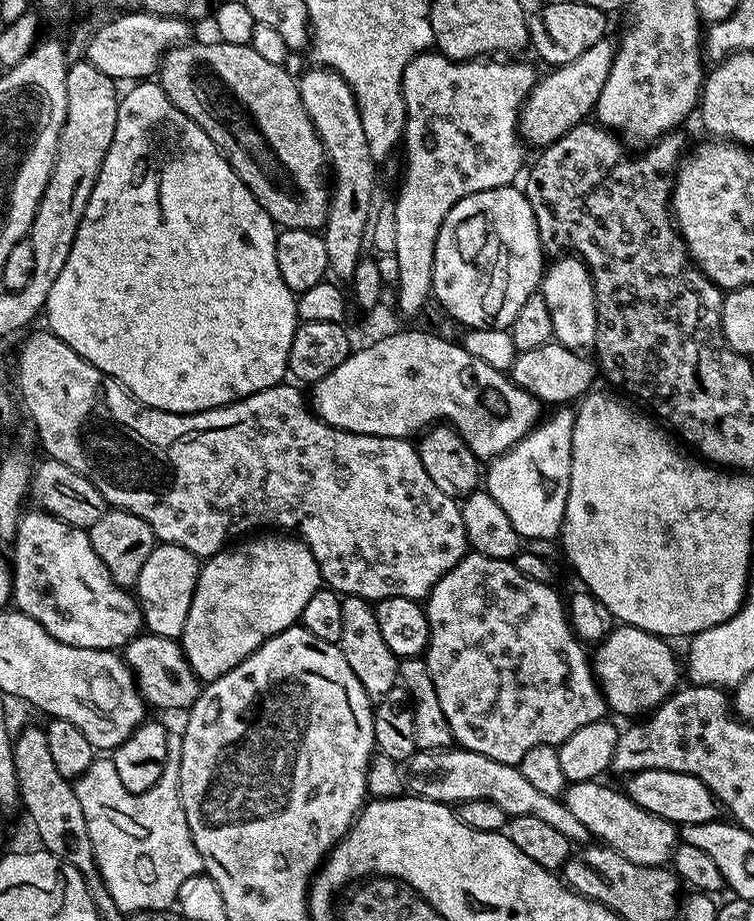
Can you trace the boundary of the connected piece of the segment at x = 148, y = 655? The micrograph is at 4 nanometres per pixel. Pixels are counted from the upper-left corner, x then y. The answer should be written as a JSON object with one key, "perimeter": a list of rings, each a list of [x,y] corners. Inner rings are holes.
{"perimeter":[[[141,634],[129,642],[122,655],[136,677],[136,686],[140,695],[149,705],[156,708],[191,709],[202,691],[202,681],[194,674],[190,662],[184,656],[184,650],[179,639],[171,640],[165,636]]]}

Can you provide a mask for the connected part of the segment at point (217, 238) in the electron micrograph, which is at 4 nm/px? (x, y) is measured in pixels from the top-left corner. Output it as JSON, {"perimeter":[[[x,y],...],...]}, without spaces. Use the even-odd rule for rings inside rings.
{"perimeter":[[[136,82],[129,88],[132,89],[120,96],[118,122],[114,122],[114,142],[110,142],[110,150],[106,150],[106,158],[102,162],[98,182],[94,182],[90,202],[86,202],[86,210],[82,214],[82,222],[78,226],[78,234],[74,238],[70,258],[66,260],[66,266],[62,266],[62,274],[58,274],[58,282],[54,282],[54,287],[50,289],[46,309],[46,317],[48,316],[47,327],[55,336],[62,338],[62,342],[66,342],[66,346],[73,348],[82,359],[90,362],[95,368],[105,372],[106,375],[114,377],[118,383],[123,384],[137,400],[141,400],[148,408],[157,408],[163,412],[178,412],[181,414],[205,412],[211,408],[223,408],[226,404],[233,404],[235,400],[244,400],[247,396],[254,395],[255,392],[261,392],[270,386],[281,383],[288,372],[288,355],[290,354],[292,339],[298,327],[298,317],[296,315],[297,297],[286,286],[286,282],[282,282],[282,274],[278,274],[278,266],[276,265],[278,228],[277,225],[269,221],[266,210],[262,210],[262,206],[254,198],[254,194],[250,194],[250,190],[245,184],[239,183],[238,174],[228,165],[228,159],[224,157],[223,152],[217,150],[216,143],[193,120],[186,118],[186,114],[182,114],[182,110],[178,110],[178,106],[174,106],[174,102],[170,102],[170,98],[166,98],[166,94],[160,89],[159,83]]]}

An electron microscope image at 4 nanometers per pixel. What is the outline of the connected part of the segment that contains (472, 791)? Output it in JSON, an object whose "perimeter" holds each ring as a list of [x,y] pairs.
{"perimeter":[[[453,746],[444,749],[443,752],[417,751],[406,764],[406,784],[415,795],[424,797],[425,800],[433,800],[439,804],[459,806],[465,800],[489,800],[502,806],[502,810],[508,817],[533,816],[542,818],[554,830],[566,834],[566,838],[573,842],[587,841],[589,832],[574,814],[565,806],[563,799],[542,794],[527,780],[522,778],[519,767],[514,764],[494,762],[494,758],[486,758],[477,752],[467,752],[465,748]]]}

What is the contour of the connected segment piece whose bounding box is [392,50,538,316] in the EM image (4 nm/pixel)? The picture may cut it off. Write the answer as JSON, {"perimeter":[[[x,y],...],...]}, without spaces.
{"perimeter":[[[429,50],[415,56],[402,74],[402,94],[408,118],[404,122],[402,137],[404,185],[396,196],[396,209],[392,212],[392,244],[396,247],[392,248],[399,269],[395,283],[396,300],[408,316],[422,311],[424,303],[432,296],[434,246],[446,214],[470,194],[509,187],[520,167],[521,172],[525,167],[525,145],[518,131],[520,110],[536,85],[538,72],[528,64],[503,64],[500,60],[503,59],[451,60],[439,51]]]}

